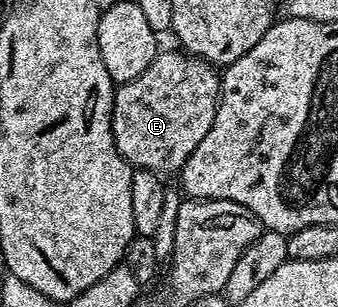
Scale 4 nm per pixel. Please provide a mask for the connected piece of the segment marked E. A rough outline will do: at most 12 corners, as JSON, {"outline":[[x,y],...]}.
{"outline":[[159,51],[115,88],[134,169],[177,174],[216,119],[219,70]]}

